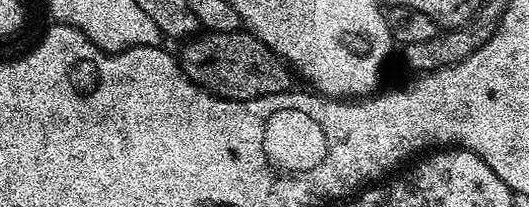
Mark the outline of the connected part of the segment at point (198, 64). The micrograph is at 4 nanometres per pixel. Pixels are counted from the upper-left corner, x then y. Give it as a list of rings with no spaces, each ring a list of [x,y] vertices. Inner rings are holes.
[[[241,29],[234,33],[200,33],[181,47],[184,48],[178,51],[180,68],[184,70],[188,80],[219,99],[250,101],[293,90],[292,68],[260,38],[247,30]]]

